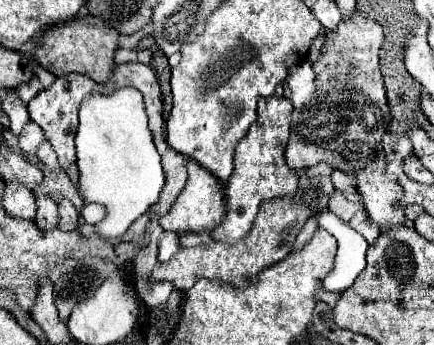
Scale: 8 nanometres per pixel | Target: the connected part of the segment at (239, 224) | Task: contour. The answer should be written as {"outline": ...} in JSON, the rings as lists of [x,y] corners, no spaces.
{"outline":[[[261,97],[259,99],[259,115],[257,121],[249,127],[247,135],[235,147],[235,169],[227,181],[227,215],[215,231],[211,231],[215,241],[239,241],[249,233],[253,219],[257,215],[259,203],[263,199],[294,197],[297,191],[297,175],[285,163],[283,147],[287,147],[289,131],[291,131],[291,111],[293,105],[285,97]]]}

